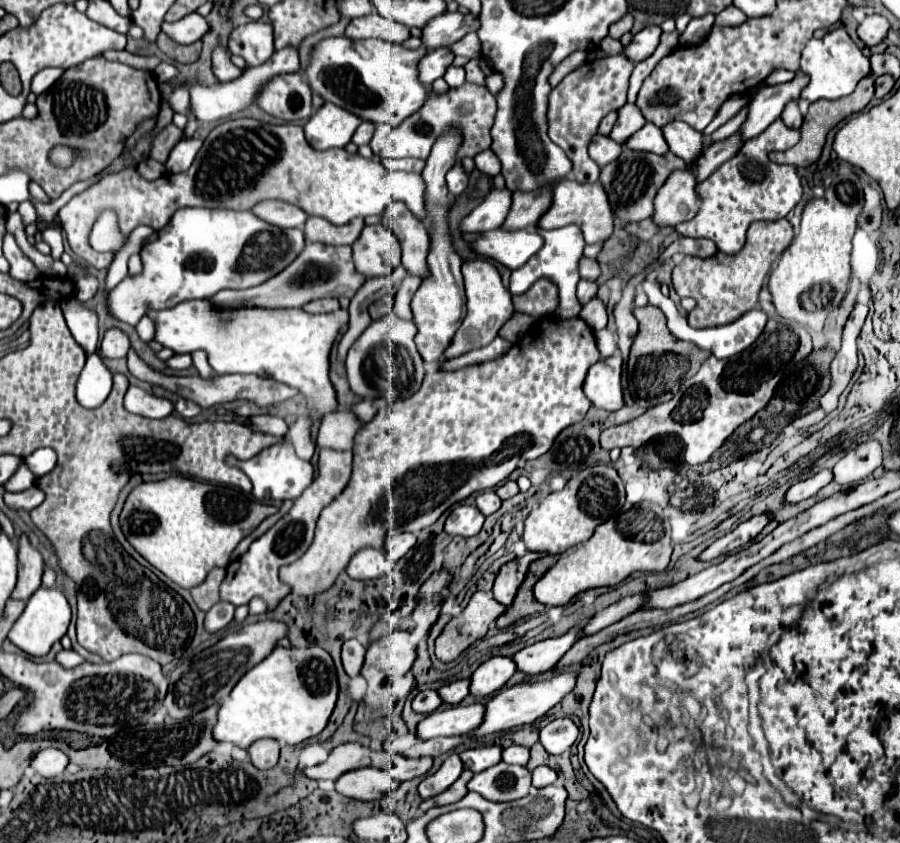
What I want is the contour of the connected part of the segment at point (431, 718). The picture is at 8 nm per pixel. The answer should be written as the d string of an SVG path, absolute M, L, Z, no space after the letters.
M474 702L470 706L452 706L440 712L428 714L416 728L420 740L430 740L436 736L468 734L478 728L484 718L484 704Z

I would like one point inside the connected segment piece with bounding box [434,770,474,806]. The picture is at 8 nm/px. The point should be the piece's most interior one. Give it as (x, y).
(457, 791)

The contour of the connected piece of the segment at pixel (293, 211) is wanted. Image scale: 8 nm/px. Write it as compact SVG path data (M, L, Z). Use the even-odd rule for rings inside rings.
M262 200L250 212L278 228L302 228L308 218L306 212L282 200Z

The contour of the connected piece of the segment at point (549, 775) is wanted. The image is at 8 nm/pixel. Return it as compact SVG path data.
M538 766L534 772L532 772L532 786L536 788L544 788L544 786L550 786L558 780L558 774L554 768L550 766Z

